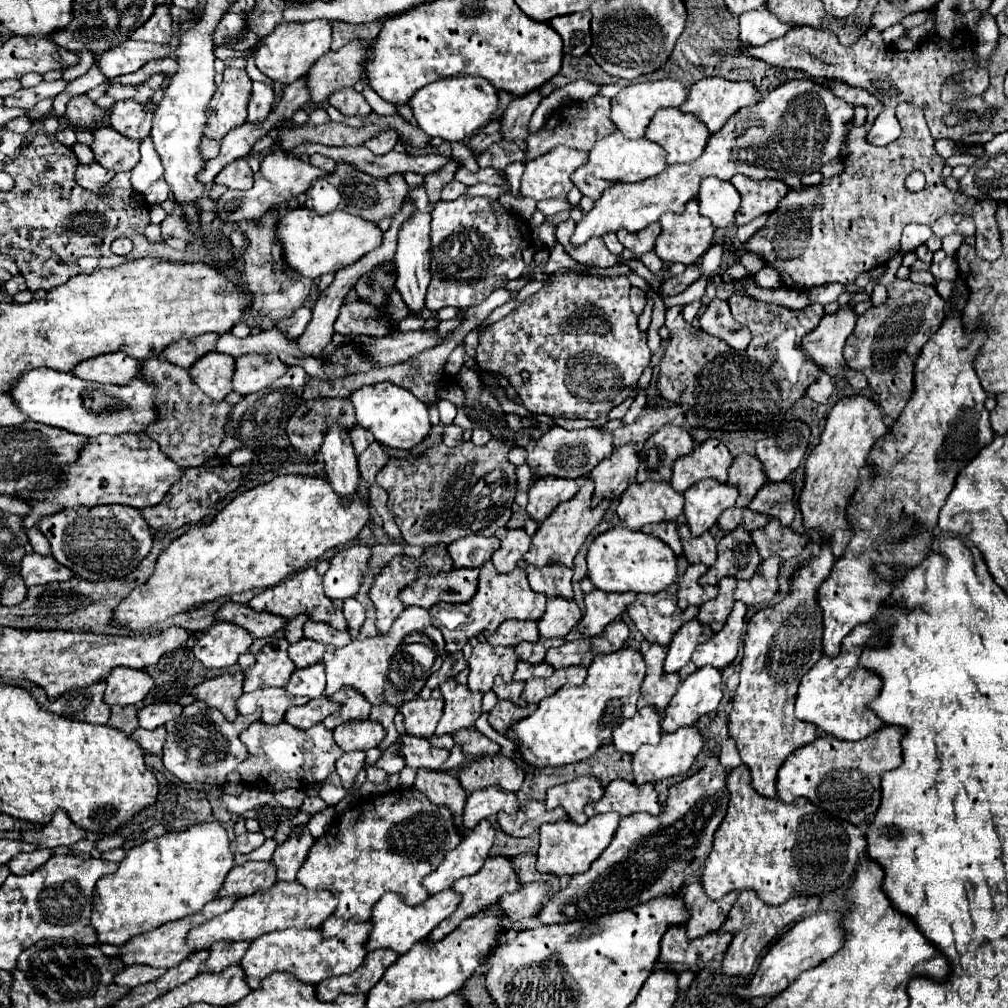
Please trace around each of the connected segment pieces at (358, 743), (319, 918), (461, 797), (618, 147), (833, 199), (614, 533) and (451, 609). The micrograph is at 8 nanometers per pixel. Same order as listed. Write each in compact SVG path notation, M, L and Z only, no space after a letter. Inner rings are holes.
M373 720L353 722L353 726L337 726L337 730L333 730L333 738L343 752L367 752L369 748L377 748L381 744L385 738L385 728Z
M277 882L267 890L257 890L249 898L239 898L225 914L203 922L189 932L189 944L195 950L209 950L215 942L241 942L255 940L263 934L285 930L285 928L317 928L335 910L337 898L327 890L305 890L295 882Z
M419 770L415 788L421 790L429 798L429 802L437 806L447 806L453 814L453 824L457 826L457 832L465 834L465 828L461 826L461 814L463 814L467 794L457 782L457 778L453 778L449 772Z
M617 130L613 136L605 136L601 142L597 142L597 146L593 146L593 150L589 152L589 162L577 168L571 174L571 180L581 190L583 196L589 196L591 200L597 202L605 188L617 182L641 182L645 178L657 176L665 168L667 168L665 150L661 150L661 146L645 138L629 140Z
M865 92L863 106L869 116L865 126L851 128L847 134L849 152L843 162L843 172L817 186L807 186L799 192L789 190L769 216L765 230L757 230L749 242L739 244L733 260L739 260L747 252L759 254L765 264L779 272L783 286L793 290L809 290L825 282L853 284L857 274L889 262L899 252L901 232L909 222L933 226L935 220L949 210L969 214L975 220L977 254L985 260L997 260L1001 256L1000 234L995 222L997 202L949 192L941 182L945 160L933 148L933 136L925 124L923 110L913 104L899 104L897 120L903 130L901 136L889 146L875 146L869 144L865 136L881 114L883 104ZM913 170L921 170L927 176L927 188L917 194L907 192L903 186L905 176Z
M615 526L599 534L589 546L587 576L603 592L647 592L657 594L675 582L677 558L659 538L633 532L627 526Z
M487 562L479 570L481 570L479 590L477 590L477 594L473 596L471 602L465 602L465 604L445 604L445 602L439 602L437 606L429 608L431 624L435 628L439 628L443 638L445 638L447 654L463 650L463 646L469 642L469 638L481 636L483 632L495 634L497 628L505 620L511 620L511 618L537 620L545 612L547 598L541 598L541 594L537 594L537 592L533 592L529 588L525 570L517 568L517 570L509 572L509 574L499 574L491 562Z

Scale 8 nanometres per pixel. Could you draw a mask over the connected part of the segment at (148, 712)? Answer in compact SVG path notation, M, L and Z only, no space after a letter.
M155 702L155 704L147 704L147 706L141 706L137 710L137 722L141 728L147 728L147 730L153 730L153 728L159 728L163 724L167 724L169 720L177 718L181 714L181 706L171 702L171 704L163 704L163 702Z

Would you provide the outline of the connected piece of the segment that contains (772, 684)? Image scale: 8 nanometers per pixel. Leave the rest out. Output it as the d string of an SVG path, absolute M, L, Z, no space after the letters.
M823 542L821 554L793 574L789 596L775 606L759 610L747 628L745 652L739 670L741 682L735 690L733 710L729 714L729 736L737 744L741 762L751 770L753 790L765 798L777 798L775 778L787 756L817 738L817 730L813 730L813 726L797 722L793 714L793 698L805 670L813 668L823 656L823 618L817 608L815 594L821 582L829 576L833 564L833 552Z

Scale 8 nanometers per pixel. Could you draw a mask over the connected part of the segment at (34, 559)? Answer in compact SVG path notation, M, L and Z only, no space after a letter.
M27 554L23 558L21 570L19 570L25 586L37 586L37 584L49 584L49 582L61 582L69 580L73 572L65 566L61 566L53 556L41 556L41 554Z

